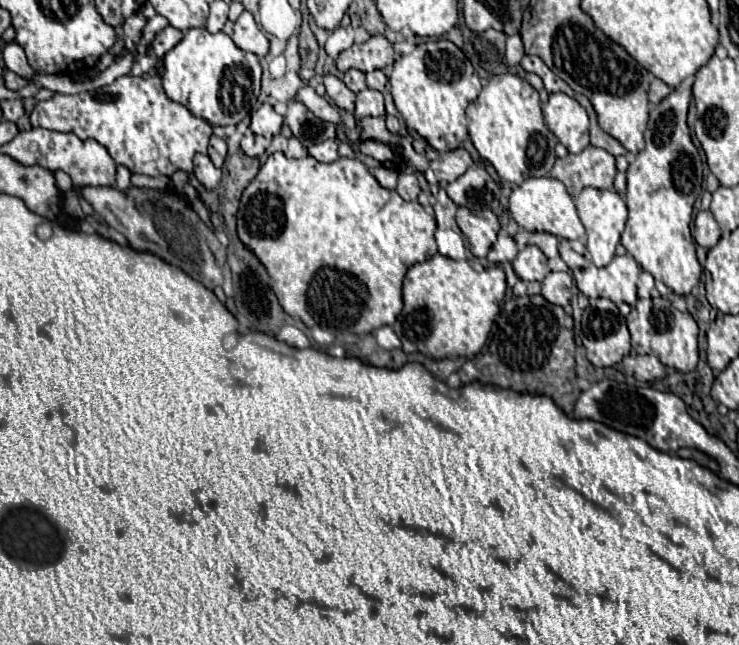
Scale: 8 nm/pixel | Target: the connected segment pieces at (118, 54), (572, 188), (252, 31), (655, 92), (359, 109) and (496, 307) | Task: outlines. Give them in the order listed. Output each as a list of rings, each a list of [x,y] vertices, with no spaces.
[[[118,32],[118,36],[116,36],[116,42],[114,42],[114,46],[108,50],[108,54],[110,54],[114,60],[118,60],[118,58],[122,58],[126,52],[128,52],[128,48],[126,48],[124,36]]]
[[[588,146],[580,154],[568,154],[566,158],[558,158],[550,172],[552,178],[560,180],[566,186],[572,198],[576,198],[586,186],[612,190],[614,174],[614,156],[596,146]]]
[[[242,12],[240,18],[234,22],[234,34],[232,34],[234,44],[244,50],[244,52],[252,52],[256,56],[266,56],[270,42],[264,36],[264,32],[258,28],[254,16],[250,12]]]
[[[650,78],[650,90],[648,90],[648,96],[650,96],[650,102],[652,102],[652,104],[658,104],[664,96],[668,96],[668,92],[670,92],[670,88],[668,88],[662,80]]]
[[[362,90],[356,94],[356,108],[354,116],[356,120],[366,116],[382,116],[384,114],[384,98],[378,90]]]
[[[436,254],[426,262],[414,264],[408,270],[408,274],[404,278],[404,290],[402,290],[404,310],[392,328],[394,328],[396,336],[400,338],[402,350],[406,354],[422,352],[424,356],[434,358],[434,360],[440,360],[442,354],[444,354],[444,358],[450,358],[450,356],[472,358],[486,344],[492,322],[500,312],[505,293],[506,276],[502,268],[486,268],[482,272],[474,272],[466,260],[448,260],[446,256]]]

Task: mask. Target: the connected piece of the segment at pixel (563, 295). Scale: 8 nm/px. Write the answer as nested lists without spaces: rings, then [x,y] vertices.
[[[550,272],[542,280],[542,296],[558,306],[568,306],[570,304],[570,276],[566,272]]]

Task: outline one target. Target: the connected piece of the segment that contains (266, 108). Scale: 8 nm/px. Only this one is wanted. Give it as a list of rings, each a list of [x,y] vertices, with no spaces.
[[[263,103],[251,113],[250,129],[256,135],[272,139],[281,132],[283,122],[283,117],[277,114],[271,105]]]

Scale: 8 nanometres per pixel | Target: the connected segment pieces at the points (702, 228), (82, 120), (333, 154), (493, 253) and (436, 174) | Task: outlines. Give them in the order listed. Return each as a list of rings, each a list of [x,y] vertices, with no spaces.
[[[708,210],[698,212],[694,218],[694,240],[706,250],[720,240],[720,226],[716,224],[714,216]]]
[[[120,76],[110,86],[98,88],[94,92],[80,92],[72,96],[54,94],[50,100],[36,102],[34,110],[30,112],[30,124],[32,128],[42,126],[52,132],[74,132],[80,140],[92,138],[110,152],[116,164],[126,166],[132,174],[146,174],[152,178],[158,176],[170,178],[178,170],[192,174],[192,158],[196,154],[206,154],[208,140],[212,136],[212,126],[206,120],[192,116],[184,106],[172,104],[172,100],[164,96],[158,76],[152,76],[150,80],[136,76]]]
[[[326,140],[322,144],[316,144],[312,148],[308,148],[308,154],[312,158],[316,158],[318,162],[334,162],[338,158],[338,142],[336,140]]]
[[[500,234],[496,244],[492,244],[490,252],[488,252],[488,262],[490,264],[504,264],[504,262],[512,262],[516,258],[518,246],[516,242],[508,236],[508,234]]]
[[[452,150],[452,152],[444,152],[436,160],[432,160],[428,164],[428,170],[424,172],[424,176],[430,184],[446,186],[446,184],[454,182],[456,178],[460,178],[470,166],[472,166],[472,158],[466,150]]]

